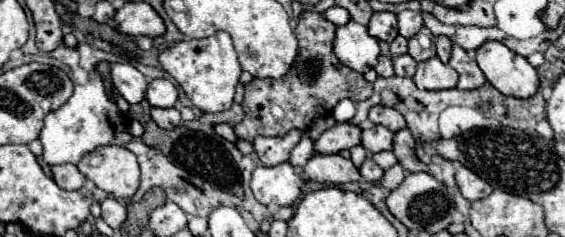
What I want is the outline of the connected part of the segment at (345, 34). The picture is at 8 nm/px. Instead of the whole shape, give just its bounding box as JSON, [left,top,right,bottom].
[334,21,380,73]

